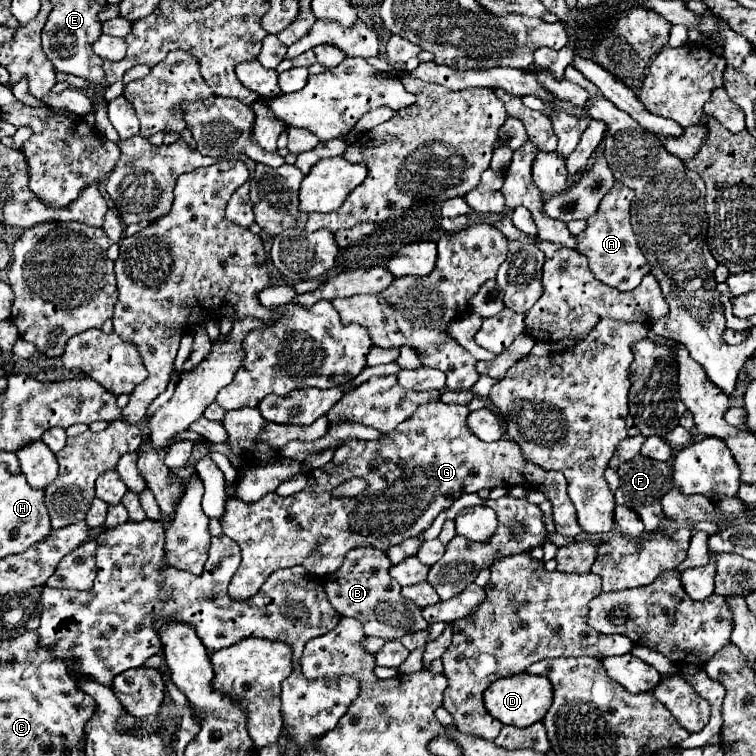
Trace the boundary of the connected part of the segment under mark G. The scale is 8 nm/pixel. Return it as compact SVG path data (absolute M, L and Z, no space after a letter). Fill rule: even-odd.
M432 400L432 402L420 404L418 410L414 412L414 416L410 416L410 420L398 424L398 428L394 428L394 432L388 432L378 440L346 440L334 452L334 458L326 466L310 470L306 474L306 478L308 478L306 488L294 496L270 494L270 496L258 500L258 504L242 504L242 500L238 500L238 498L228 498L226 512L220 518L222 532L228 538L236 540L242 550L240 568L236 570L236 574L228 586L230 598L232 600L252 598L258 592L260 584L264 584L274 570L290 568L296 564L304 566L308 572L312 572L316 576L334 574L342 566L342 560L348 550L358 548L358 546L372 546L378 550L388 550L390 546L400 544L406 538L418 536L420 532L430 528L434 518L440 512L448 510L452 506L452 502L456 498L460 498L462 494L474 494L482 488L492 490L496 486L510 488L514 484L524 484L532 490L540 490L552 502L556 532L562 536L578 536L582 532L582 528L576 520L574 504L566 494L568 484L566 484L564 474L544 470L544 468L528 462L524 458L524 454L520 452L520 446L514 444L512 440L498 440L492 444L482 442L468 428L468 424L466 424L468 414L470 414L468 406L444 404L442 400ZM354 476L364 478L370 484L370 488L362 496L356 496L354 500L332 500L330 492L334 490L334 486L346 482Z

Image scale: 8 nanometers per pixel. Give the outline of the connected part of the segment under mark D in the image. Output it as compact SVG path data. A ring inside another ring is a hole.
M516 674L512 678L500 678L484 692L484 704L486 710L502 724L526 728L534 722L540 722L548 712L552 704L552 684L546 676L532 676L532 674Z

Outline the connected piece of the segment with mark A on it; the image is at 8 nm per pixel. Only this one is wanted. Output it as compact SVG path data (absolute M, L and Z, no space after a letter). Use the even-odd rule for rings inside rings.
M616 182L614 188L604 196L598 212L586 220L586 230L576 236L578 252L588 258L594 276L598 276L600 282L618 290L634 290L642 282L642 278L650 274L648 260L644 258L630 224L632 198L634 192L630 192L630 188L626 188L622 182Z

